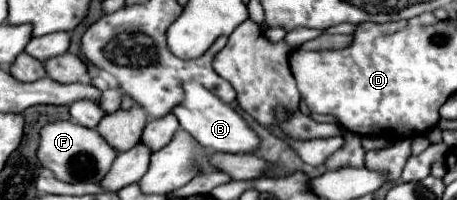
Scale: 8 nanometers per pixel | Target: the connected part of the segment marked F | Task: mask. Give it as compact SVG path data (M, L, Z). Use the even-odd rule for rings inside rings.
M57 120L39 130L37 160L61 182L99 182L109 170L113 156L117 156L117 152L95 130L77 126L75 122Z

